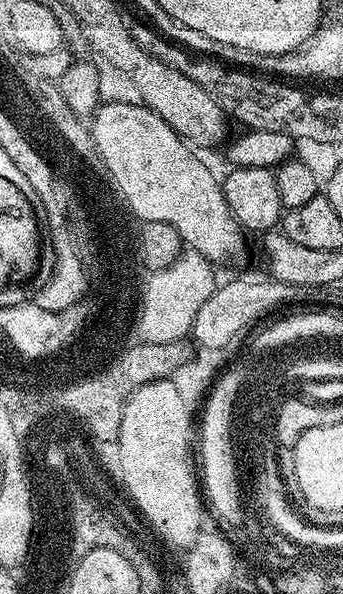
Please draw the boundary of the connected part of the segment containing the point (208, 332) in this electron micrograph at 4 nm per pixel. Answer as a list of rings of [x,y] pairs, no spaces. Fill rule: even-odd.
[[[242,276],[239,280],[230,280],[227,284],[219,283],[213,294],[200,306],[199,313],[194,319],[192,329],[192,340],[199,344],[199,349],[222,350],[223,344],[227,342],[229,335],[237,338],[248,334],[258,325],[261,325],[269,312],[290,304],[304,296],[303,289],[292,286],[288,282],[280,282],[273,278],[261,280],[258,276]],[[259,323],[259,324],[258,324]]]

